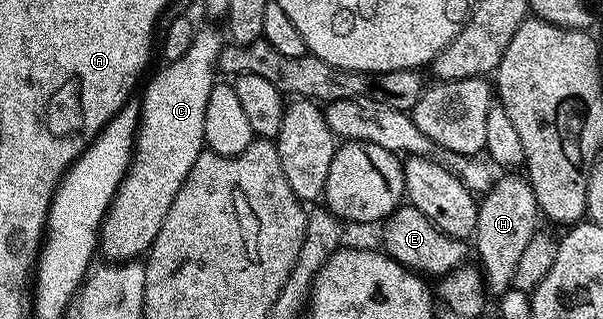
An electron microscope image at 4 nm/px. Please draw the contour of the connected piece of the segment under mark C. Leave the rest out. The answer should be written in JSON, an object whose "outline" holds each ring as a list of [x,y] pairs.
{"outline":[[[199,28],[188,51],[180,59],[166,61],[140,93],[141,120],[130,166],[111,199],[100,230],[100,253],[107,262],[132,261],[149,250],[164,223],[164,215],[168,215],[168,207],[172,207],[172,199],[176,199],[176,191],[180,191],[188,171],[192,171],[192,163],[204,151],[204,107],[208,107],[208,95],[216,84],[216,62],[224,48],[224,33],[218,29]]]}

